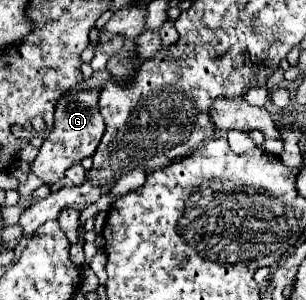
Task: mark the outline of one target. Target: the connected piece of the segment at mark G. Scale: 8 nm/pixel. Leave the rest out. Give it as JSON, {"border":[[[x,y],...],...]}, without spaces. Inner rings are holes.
{"border":[[[102,86],[96,90],[88,92],[76,92],[72,100],[60,100],[56,106],[56,116],[54,116],[54,132],[44,140],[36,160],[32,162],[32,172],[44,182],[44,184],[56,184],[64,178],[64,172],[80,164],[84,156],[94,156],[94,150],[104,134],[104,122],[98,112],[98,92]]]}

